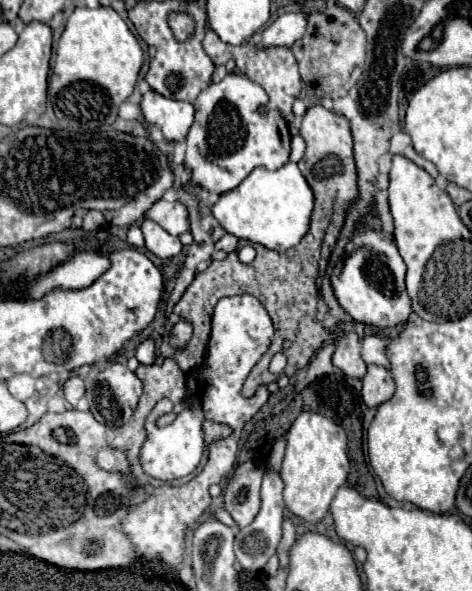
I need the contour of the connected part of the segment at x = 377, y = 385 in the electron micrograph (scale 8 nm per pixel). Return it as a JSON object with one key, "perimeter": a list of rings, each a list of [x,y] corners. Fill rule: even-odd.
{"perimeter":[[[368,366],[366,376],[362,378],[362,398],[368,408],[378,408],[394,396],[394,380],[392,374],[380,366]]]}

